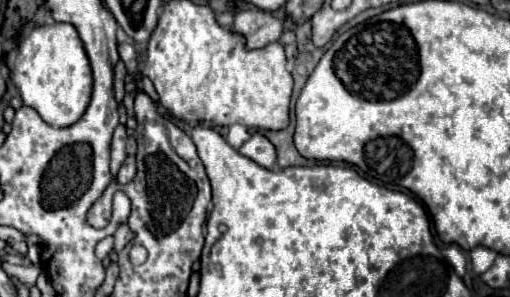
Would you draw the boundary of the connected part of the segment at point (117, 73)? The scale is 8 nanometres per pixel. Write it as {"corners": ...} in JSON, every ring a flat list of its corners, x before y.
{"corners":[[120,60,116,66,114,66,114,95,118,100,118,104,123,101,124,98,124,80,126,80,126,64]]}

